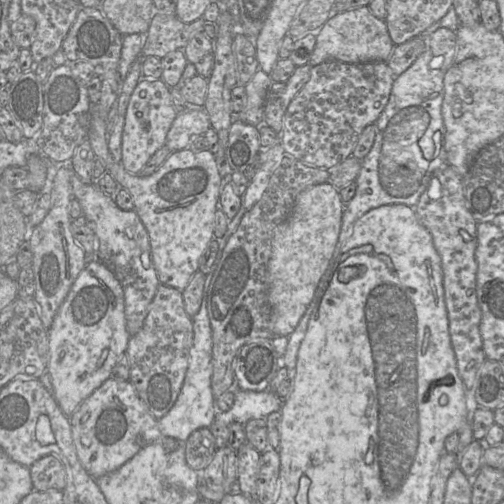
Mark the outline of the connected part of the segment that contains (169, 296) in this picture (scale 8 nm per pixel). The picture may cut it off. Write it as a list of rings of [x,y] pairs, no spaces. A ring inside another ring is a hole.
[[[160,283],[142,328],[130,337],[126,350],[130,365],[129,381],[156,419],[161,419],[172,408],[179,395],[192,344],[192,318],[185,311],[182,291]]]

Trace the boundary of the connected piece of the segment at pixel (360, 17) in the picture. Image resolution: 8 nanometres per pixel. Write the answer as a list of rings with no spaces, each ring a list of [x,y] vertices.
[[[368,6],[332,15],[317,36],[309,65],[314,67],[328,60],[344,63],[387,62],[395,44],[392,42],[385,20],[378,19]]]

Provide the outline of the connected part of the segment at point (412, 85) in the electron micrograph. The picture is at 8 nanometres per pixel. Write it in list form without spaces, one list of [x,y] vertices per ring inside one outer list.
[[[427,48],[405,72],[395,77],[388,102],[374,123],[374,143],[361,160],[355,195],[344,205],[337,249],[348,241],[355,222],[370,210],[388,204],[415,207],[434,172],[447,164],[441,113],[445,71],[432,69],[432,59],[433,54]]]

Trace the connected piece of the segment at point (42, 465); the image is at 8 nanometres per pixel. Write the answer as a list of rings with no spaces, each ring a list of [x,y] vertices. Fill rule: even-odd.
[[[47,455],[30,467],[30,476],[35,491],[61,490],[66,486],[65,466],[58,457]]]

